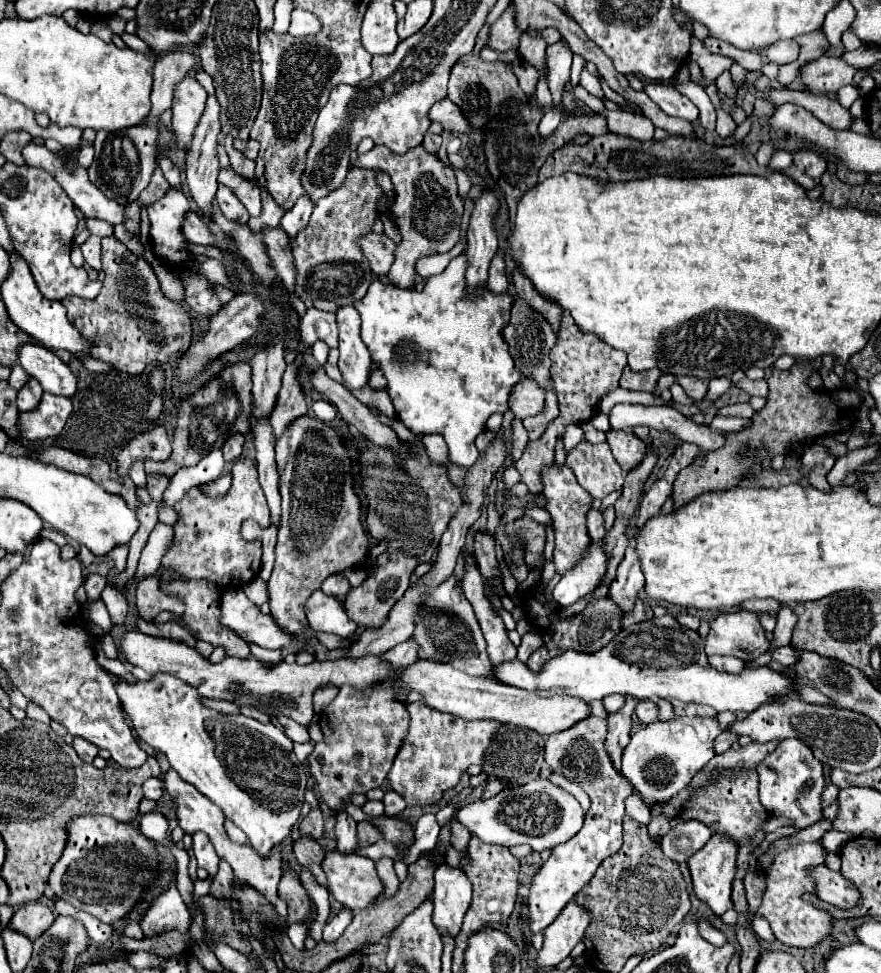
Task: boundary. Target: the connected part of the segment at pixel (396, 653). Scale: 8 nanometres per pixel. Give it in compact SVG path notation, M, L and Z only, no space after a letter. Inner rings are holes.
M410 638L408 642L402 642L392 650L388 650L386 654L382 654L382 658L386 658L392 666L398 666L398 668L408 666L418 658L418 644L414 642L414 638Z

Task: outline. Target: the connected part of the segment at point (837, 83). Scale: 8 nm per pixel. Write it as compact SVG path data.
M820 56L818 60L812 60L806 66L802 66L800 80L806 92L814 96L824 96L826 92L836 94L842 86L852 84L852 78L856 72L858 68L848 66L840 58Z

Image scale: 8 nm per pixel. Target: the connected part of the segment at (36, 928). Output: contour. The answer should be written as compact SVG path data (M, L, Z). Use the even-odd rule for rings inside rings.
M40 902L34 904L24 904L20 910L14 912L8 928L18 930L20 934L26 934L26 938L36 940L44 934L46 928L50 928L50 924L56 920L54 912Z

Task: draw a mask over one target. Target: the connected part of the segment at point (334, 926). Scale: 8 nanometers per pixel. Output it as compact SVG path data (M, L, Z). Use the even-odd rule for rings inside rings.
M342 908L326 926L324 926L324 940L332 942L336 938L342 936L342 932L346 930L346 926L350 924L350 918L354 916L354 912L350 908Z

